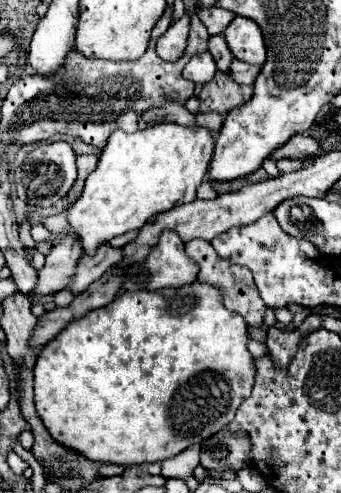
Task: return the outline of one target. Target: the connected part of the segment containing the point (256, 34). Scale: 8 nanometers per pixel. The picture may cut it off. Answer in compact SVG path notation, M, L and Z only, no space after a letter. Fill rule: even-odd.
M235 16L233 22L227 26L225 40L237 60L243 60L247 64L265 64L265 40L261 28L245 18L245 16Z

